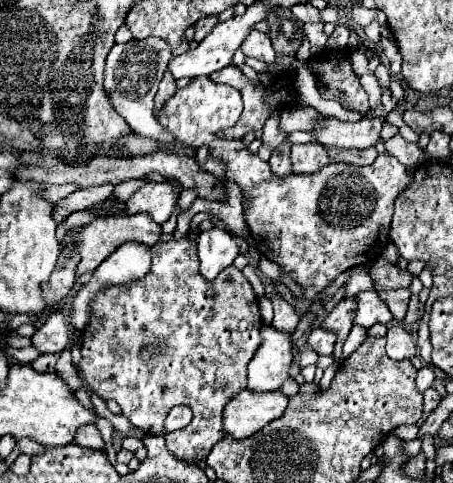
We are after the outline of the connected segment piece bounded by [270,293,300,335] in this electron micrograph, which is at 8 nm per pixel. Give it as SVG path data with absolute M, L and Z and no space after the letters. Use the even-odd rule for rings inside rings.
M270 295L270 301L274 305L274 321L272 321L272 327L276 327L278 331L286 331L286 333L294 333L296 331L296 325L300 321L300 317L296 315L294 307L284 301L280 295Z

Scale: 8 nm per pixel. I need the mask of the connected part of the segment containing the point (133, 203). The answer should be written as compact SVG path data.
M148 181L142 189L134 191L132 197L126 201L126 213L136 215L136 213L150 213L156 223L168 221L174 205L178 201L178 195L174 193L174 187L168 181L154 183Z

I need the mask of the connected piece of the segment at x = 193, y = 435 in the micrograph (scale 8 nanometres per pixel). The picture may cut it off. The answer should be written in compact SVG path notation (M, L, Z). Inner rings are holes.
M158 241L150 251L152 269L144 279L124 287L108 287L94 295L90 319L86 331L82 331L82 359L78 369L94 393L104 401L116 401L122 407L122 415L148 435L160 435L164 431L164 419L172 407L188 405L194 413L192 423L164 437L168 451L172 451L176 459L196 463L206 459L212 447L224 437L222 411L226 403L238 395L238 391L246 389L246 367L254 357L254 351L262 345L262 317L252 285L241 270L230 265L218 279L202 279L198 271L196 241Z

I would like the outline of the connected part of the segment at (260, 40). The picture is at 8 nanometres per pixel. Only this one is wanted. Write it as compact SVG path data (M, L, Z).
M250 31L250 35L244 39L240 49L244 51L246 57L254 57L264 63L274 63L274 59L276 59L276 53L272 49L272 41L270 41L268 33Z

